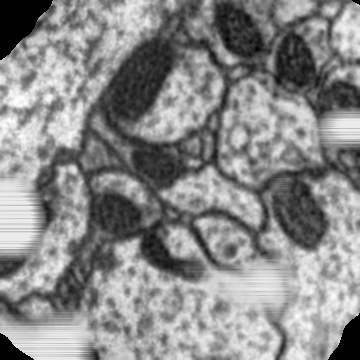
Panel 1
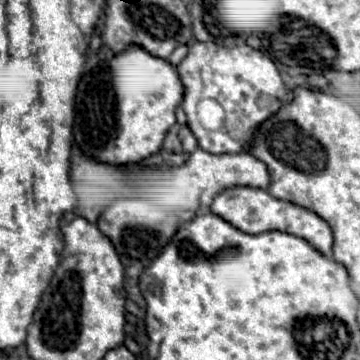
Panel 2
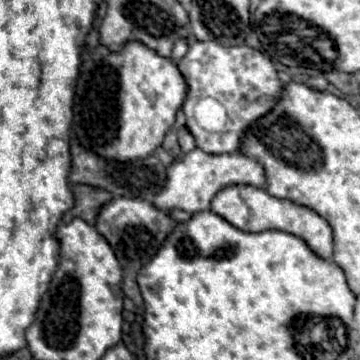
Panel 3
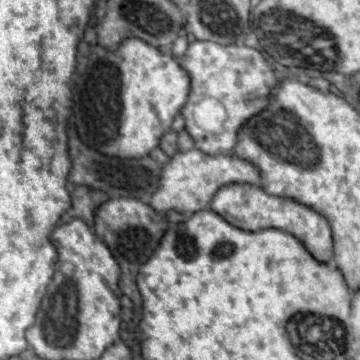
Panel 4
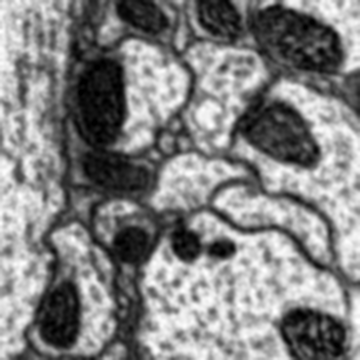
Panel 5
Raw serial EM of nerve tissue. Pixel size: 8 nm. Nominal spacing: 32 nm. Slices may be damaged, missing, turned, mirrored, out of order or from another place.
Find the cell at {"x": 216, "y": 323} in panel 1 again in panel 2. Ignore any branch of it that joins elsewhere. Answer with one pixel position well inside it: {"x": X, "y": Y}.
{"x": 247, "y": 322}

